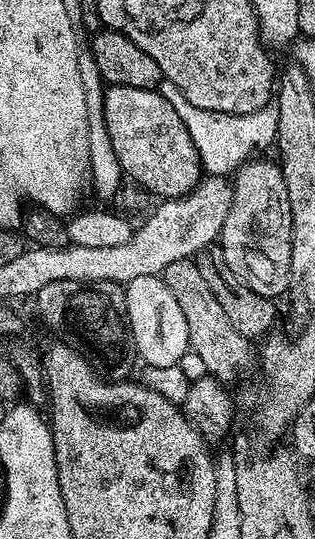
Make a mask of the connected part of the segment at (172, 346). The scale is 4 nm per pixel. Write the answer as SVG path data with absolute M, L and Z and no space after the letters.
M137 276L127 282L125 292L125 318L129 325L130 341L146 367L167 368L178 365L190 351L187 320L174 294L162 277Z

